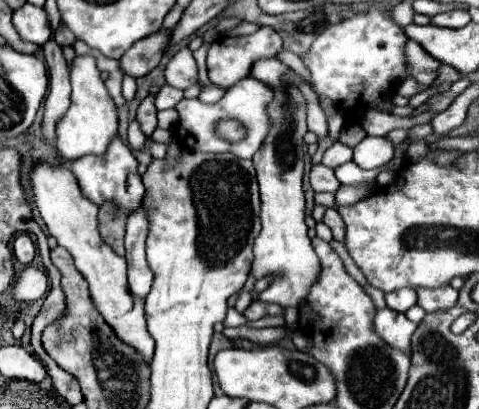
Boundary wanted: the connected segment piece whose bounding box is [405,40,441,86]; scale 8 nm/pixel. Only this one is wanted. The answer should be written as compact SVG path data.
M415 40L407 42L405 54L407 54L407 60L409 60L409 72L411 72L411 76L419 84L431 86L437 80L437 72L441 68L441 64L433 56L429 56L421 46L417 46Z

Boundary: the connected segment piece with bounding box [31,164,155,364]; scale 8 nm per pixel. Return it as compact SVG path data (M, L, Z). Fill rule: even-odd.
M39 164L31 174L31 186L33 186L33 196L37 202L39 214L43 222L47 224L49 234L59 242L59 246L69 250L69 254L73 256L77 270L85 276L89 284L89 294L91 294L95 308L105 318L105 322L115 330L115 334L127 346L133 346L133 350L137 350L143 356L143 362L149 364L153 358L155 340L147 332L145 300L129 292L125 258L119 256L109 244L101 240L99 230L97 230L99 208L81 194L79 184L73 178L71 170L63 166Z

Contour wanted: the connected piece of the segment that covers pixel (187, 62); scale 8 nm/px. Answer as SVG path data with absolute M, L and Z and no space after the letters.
M181 48L167 64L165 68L165 78L167 84L179 90L187 90L189 86L199 82L199 74L197 74L197 64L195 58L191 54L189 48Z

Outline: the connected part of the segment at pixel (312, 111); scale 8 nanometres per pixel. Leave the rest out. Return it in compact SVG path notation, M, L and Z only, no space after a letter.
M301 78L299 86L301 86L301 92L303 92L305 98L307 98L308 129L317 134L318 142L320 142L329 132L327 117L319 105L317 94L315 94L313 88L309 86L309 82L305 82L305 80Z

